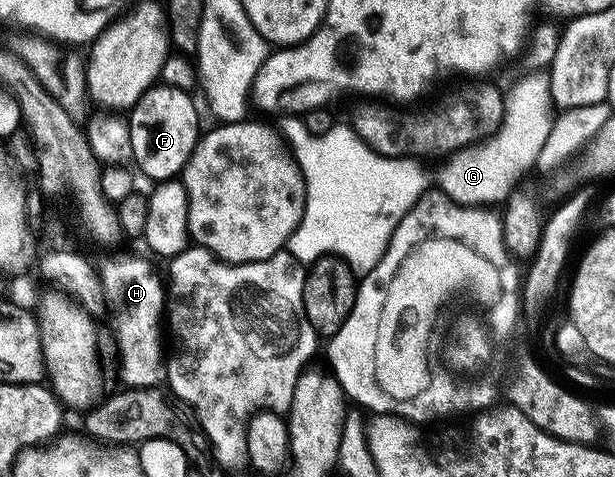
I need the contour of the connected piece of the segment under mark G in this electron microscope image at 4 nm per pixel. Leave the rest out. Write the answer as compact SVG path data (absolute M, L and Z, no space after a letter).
M530 71L524 75L503 98L505 111L497 131L480 142L458 149L445 160L440 188L459 205L480 207L503 202L522 175L537 164L554 120L553 114L550 115L554 107L551 81L544 71Z

